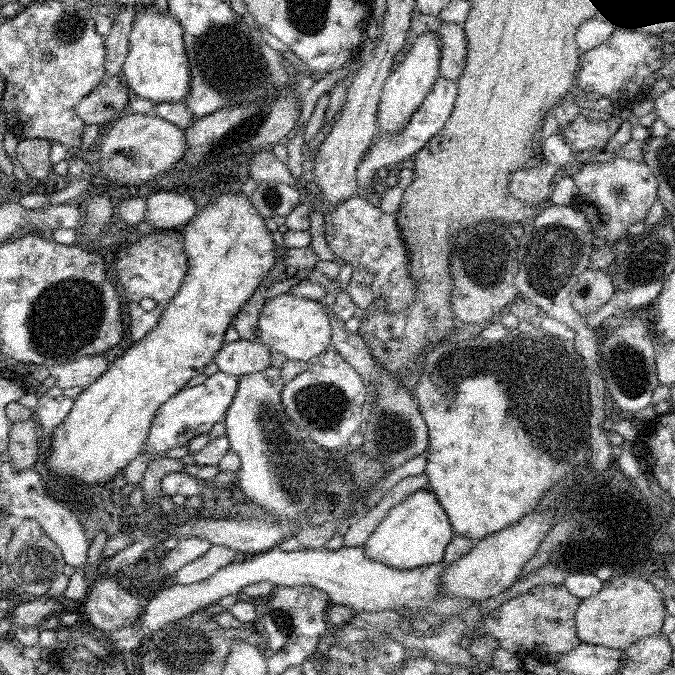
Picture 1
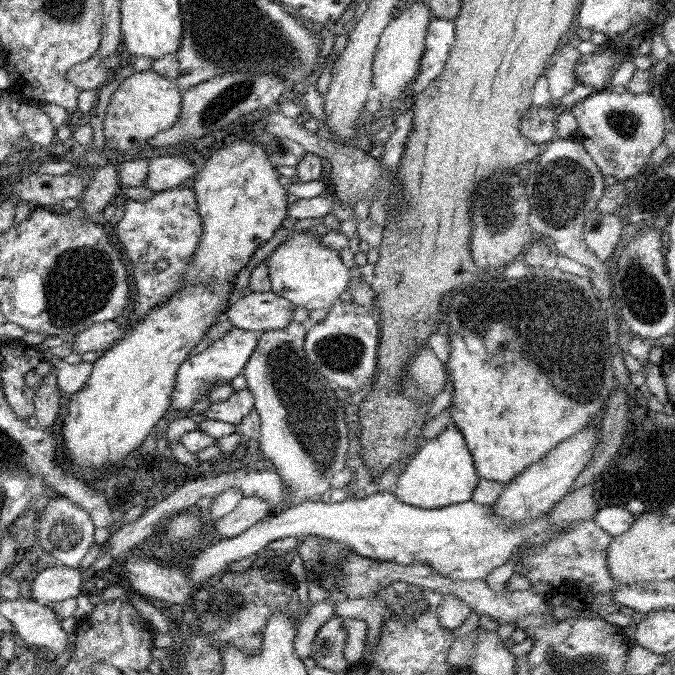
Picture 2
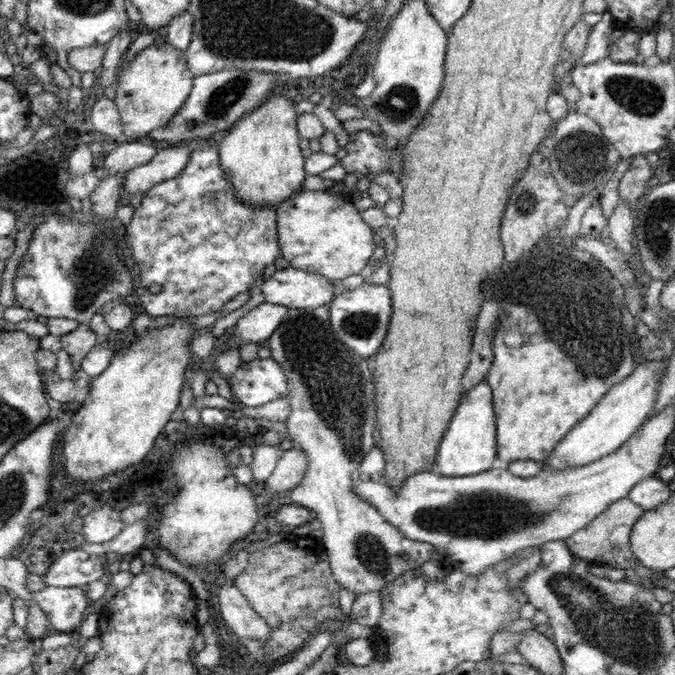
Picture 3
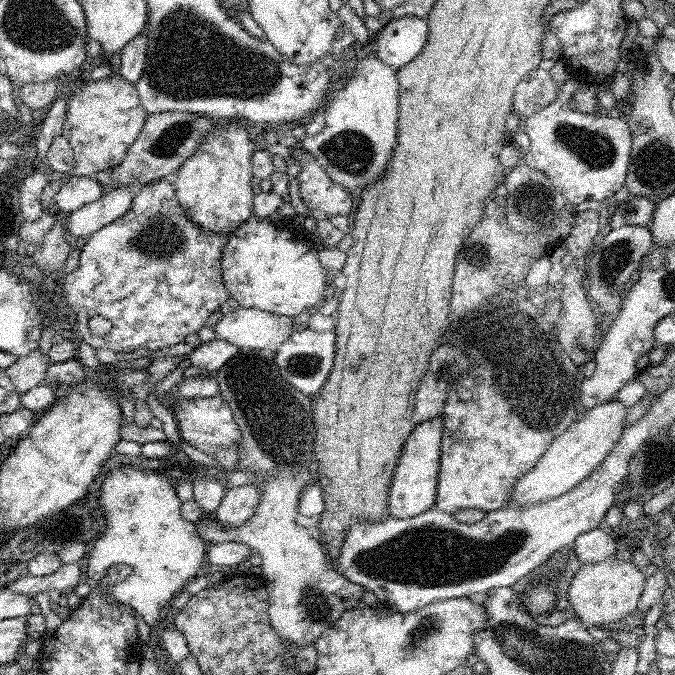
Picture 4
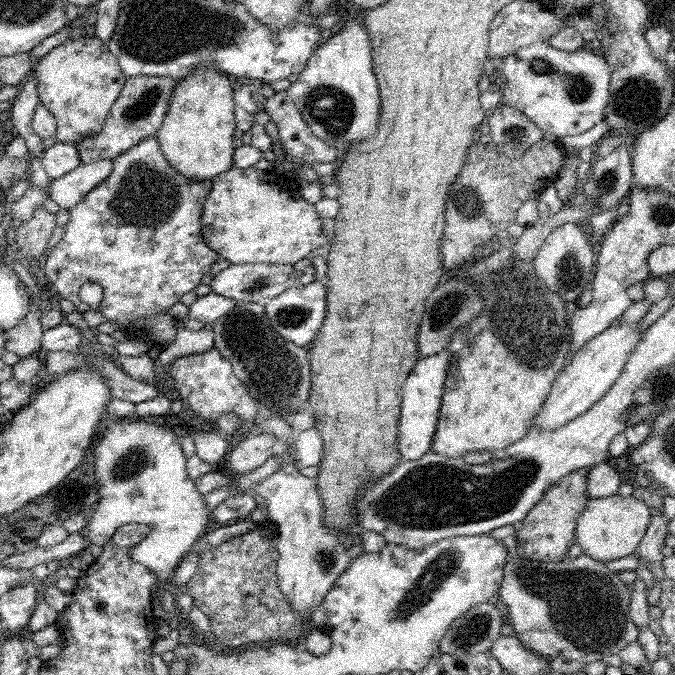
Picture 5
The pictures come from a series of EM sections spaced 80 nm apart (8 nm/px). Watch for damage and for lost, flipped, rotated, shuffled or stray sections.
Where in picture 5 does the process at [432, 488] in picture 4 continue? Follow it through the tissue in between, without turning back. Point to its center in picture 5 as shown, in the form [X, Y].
[421, 407]

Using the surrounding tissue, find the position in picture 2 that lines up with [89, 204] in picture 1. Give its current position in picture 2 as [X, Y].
[96, 169]

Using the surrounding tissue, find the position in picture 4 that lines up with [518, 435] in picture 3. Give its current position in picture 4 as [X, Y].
[462, 480]

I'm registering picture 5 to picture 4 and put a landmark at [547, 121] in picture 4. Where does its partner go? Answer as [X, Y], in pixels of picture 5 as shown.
[524, 56]

